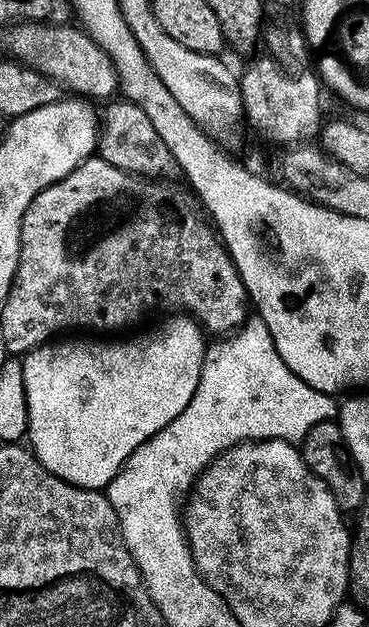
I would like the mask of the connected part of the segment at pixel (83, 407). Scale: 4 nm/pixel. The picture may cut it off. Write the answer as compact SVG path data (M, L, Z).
M169 316L172 317L161 328L133 340L60 338L24 353L22 363L28 403L26 440L46 470L79 488L107 489L130 454L186 410L190 398L194 398L204 365L206 336L191 316Z

